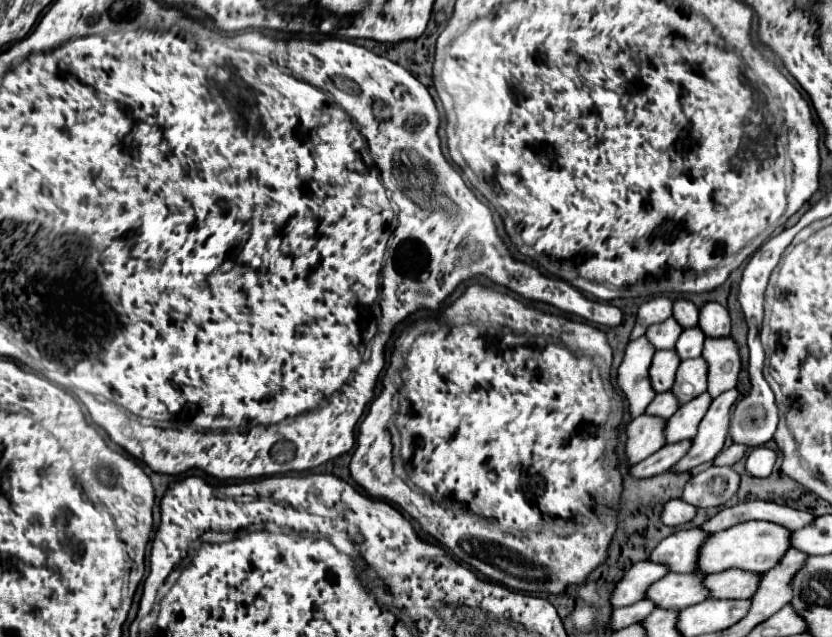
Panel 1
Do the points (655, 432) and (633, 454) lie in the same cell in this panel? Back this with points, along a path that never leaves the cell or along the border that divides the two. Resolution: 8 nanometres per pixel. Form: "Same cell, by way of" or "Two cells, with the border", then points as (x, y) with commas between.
Same cell, by way of (647, 446)

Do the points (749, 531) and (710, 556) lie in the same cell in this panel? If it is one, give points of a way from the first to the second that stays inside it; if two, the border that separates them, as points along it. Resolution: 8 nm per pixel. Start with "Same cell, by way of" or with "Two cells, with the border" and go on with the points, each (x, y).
Same cell, by way of (731, 545)

